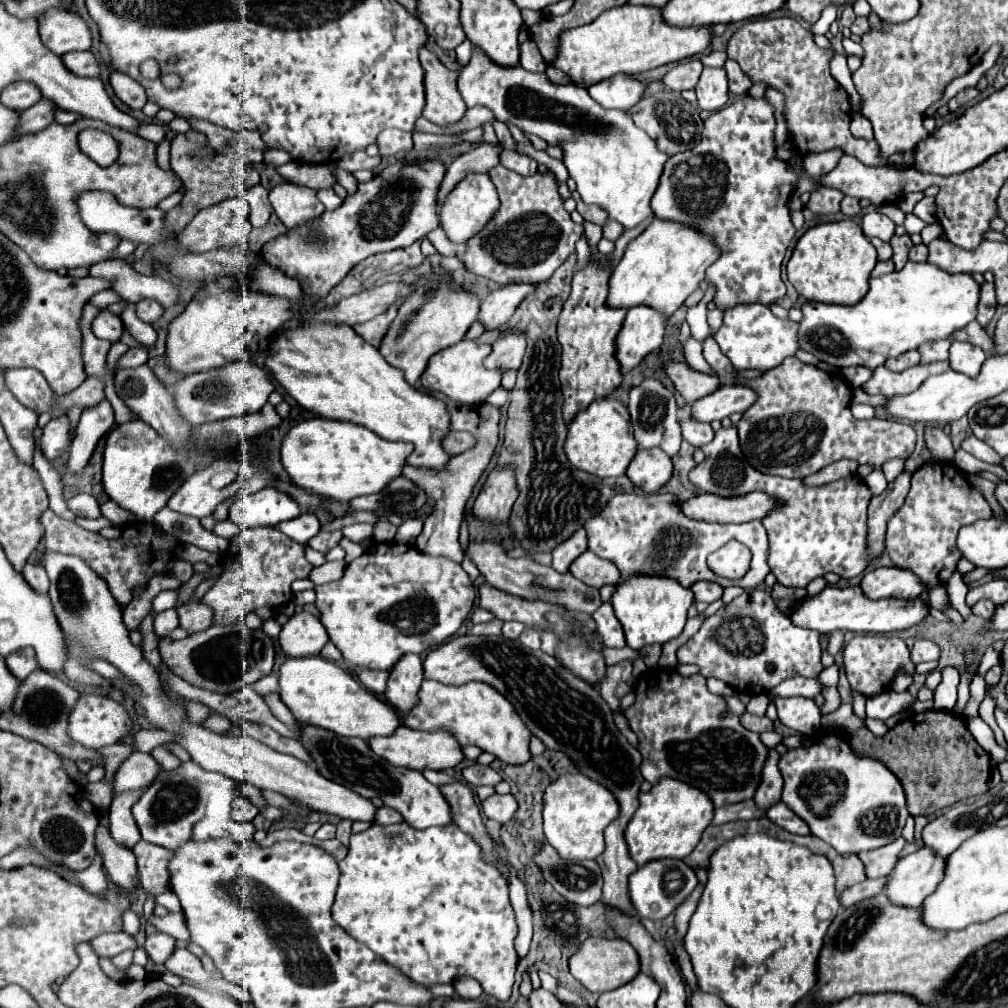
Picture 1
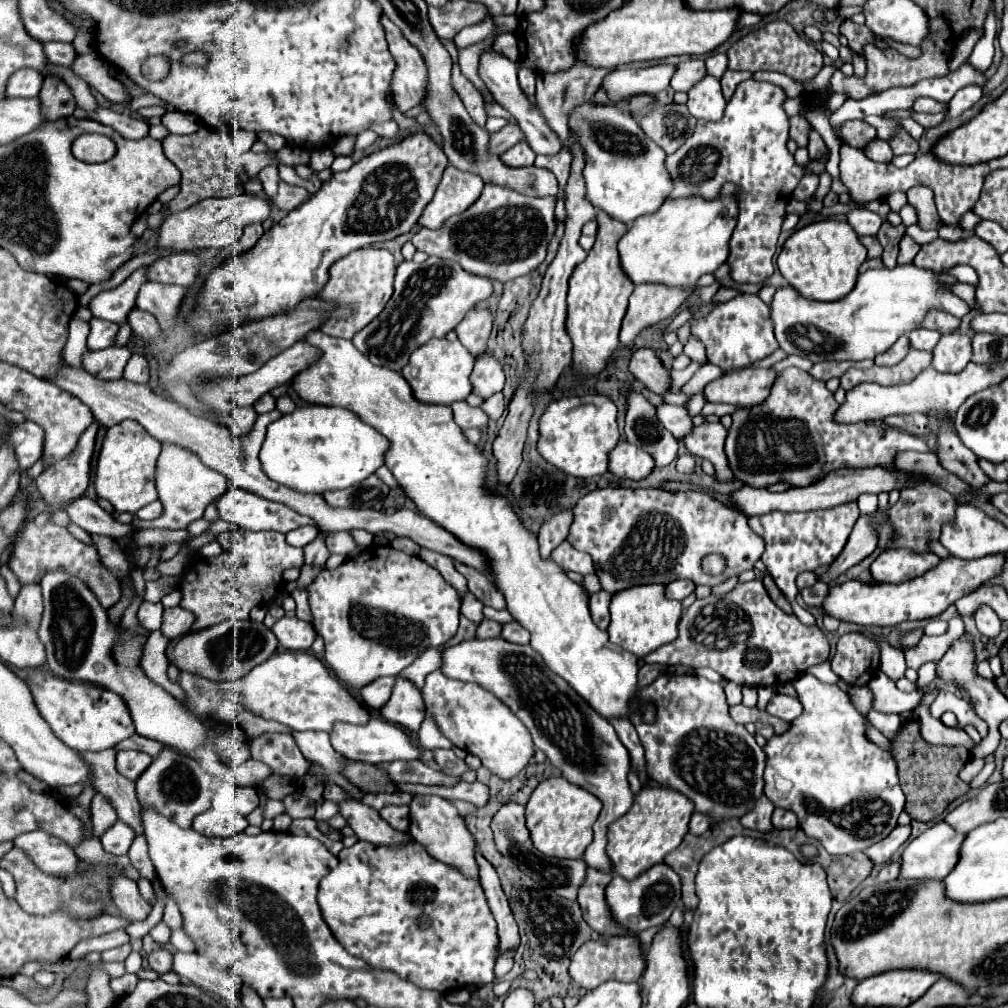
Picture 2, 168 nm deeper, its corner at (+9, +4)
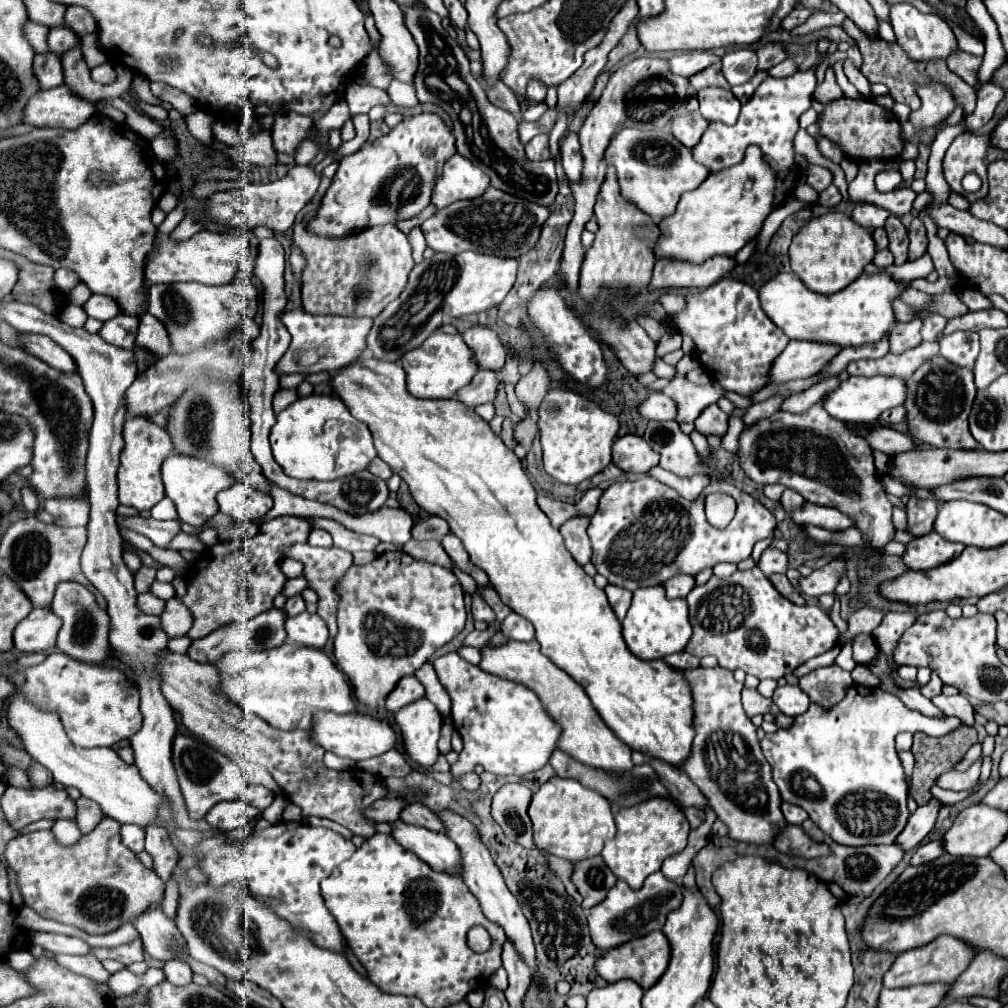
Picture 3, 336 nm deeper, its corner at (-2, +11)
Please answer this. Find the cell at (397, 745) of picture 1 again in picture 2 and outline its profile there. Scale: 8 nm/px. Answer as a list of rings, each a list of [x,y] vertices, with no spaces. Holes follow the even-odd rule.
[[[372,719],[368,721],[368,725],[348,725],[348,723],[340,723],[336,725],[336,729],[330,733],[330,743],[332,747],[354,761],[368,761],[368,763],[388,763],[388,761],[410,761],[410,759],[420,759],[422,757],[422,749],[416,741],[414,735],[406,733],[404,729],[400,729],[394,723],[388,723],[384,719]]]

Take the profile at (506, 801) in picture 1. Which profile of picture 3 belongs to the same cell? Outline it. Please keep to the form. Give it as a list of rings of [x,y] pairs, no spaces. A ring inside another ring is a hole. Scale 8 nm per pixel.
[[[467,772],[467,774],[463,774],[463,776],[459,778],[459,784],[461,784],[465,790],[477,790],[479,784],[481,784],[481,780],[479,780],[479,776],[477,776],[475,772]]]

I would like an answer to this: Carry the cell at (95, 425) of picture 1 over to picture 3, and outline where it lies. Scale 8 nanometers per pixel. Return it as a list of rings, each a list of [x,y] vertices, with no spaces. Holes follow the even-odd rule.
[[[85,496],[71,498],[71,500],[51,498],[51,500],[45,500],[43,510],[53,516],[53,522],[57,526],[71,528],[71,526],[87,526],[89,522],[89,502]]]

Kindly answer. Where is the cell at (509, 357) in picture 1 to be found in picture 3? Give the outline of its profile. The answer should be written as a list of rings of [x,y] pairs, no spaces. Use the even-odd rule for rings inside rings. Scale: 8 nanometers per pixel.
[[[481,370],[473,376],[473,380],[467,386],[463,386],[455,394],[455,398],[467,408],[475,408],[479,404],[493,402],[493,398],[497,396],[497,384],[499,384],[499,374]]]

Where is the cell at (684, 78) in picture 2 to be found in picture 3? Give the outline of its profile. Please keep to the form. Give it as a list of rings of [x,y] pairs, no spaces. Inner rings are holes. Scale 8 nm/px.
[[[709,66],[707,70],[703,70],[703,74],[695,74],[695,78],[689,78],[691,86],[695,90],[701,88],[709,88],[709,86],[719,86],[719,88],[731,88],[727,84],[727,80],[721,74],[721,66]]]

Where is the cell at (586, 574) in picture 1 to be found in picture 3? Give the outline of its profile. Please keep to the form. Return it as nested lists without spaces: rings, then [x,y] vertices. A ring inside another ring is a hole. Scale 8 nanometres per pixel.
[[[577,516],[567,520],[559,530],[565,540],[565,548],[581,566],[585,566],[591,560],[591,544],[587,538],[589,522],[591,522],[589,516]]]

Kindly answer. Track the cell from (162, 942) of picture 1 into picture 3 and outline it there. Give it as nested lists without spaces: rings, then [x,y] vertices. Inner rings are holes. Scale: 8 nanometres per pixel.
[[[167,962],[163,970],[165,970],[165,976],[167,976],[167,980],[171,984],[175,984],[175,986],[187,986],[187,984],[191,984],[193,972],[191,972],[189,964],[183,964],[183,962]]]

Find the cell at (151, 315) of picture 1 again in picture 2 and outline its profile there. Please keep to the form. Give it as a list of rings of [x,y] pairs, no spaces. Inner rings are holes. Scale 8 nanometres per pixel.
[[[134,307],[128,315],[128,323],[132,327],[132,333],[136,337],[142,337],[142,339],[152,339],[160,333],[160,325],[156,321],[156,317],[152,317],[152,313],[148,311],[142,311],[138,307]]]

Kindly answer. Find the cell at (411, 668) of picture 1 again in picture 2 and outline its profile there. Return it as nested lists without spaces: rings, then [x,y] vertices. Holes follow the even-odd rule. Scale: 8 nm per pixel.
[[[398,675],[392,687],[392,695],[388,703],[384,703],[380,713],[386,721],[398,723],[404,729],[410,729],[416,733],[420,729],[420,723],[424,721],[424,703],[422,703],[420,691],[412,681]]]

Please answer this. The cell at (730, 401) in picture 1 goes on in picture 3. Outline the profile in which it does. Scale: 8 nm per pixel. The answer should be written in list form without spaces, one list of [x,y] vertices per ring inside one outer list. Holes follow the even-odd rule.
[[[789,342],[783,354],[773,362],[771,382],[789,382],[819,374],[837,354],[841,346],[825,342]]]

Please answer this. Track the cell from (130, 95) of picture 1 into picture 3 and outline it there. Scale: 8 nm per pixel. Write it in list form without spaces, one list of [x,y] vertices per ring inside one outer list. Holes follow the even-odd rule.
[[[105,62],[105,64],[91,70],[91,78],[95,82],[99,82],[99,84],[111,84],[111,82],[115,82],[115,76],[117,74],[115,74],[115,70],[113,70],[113,66],[109,62]]]

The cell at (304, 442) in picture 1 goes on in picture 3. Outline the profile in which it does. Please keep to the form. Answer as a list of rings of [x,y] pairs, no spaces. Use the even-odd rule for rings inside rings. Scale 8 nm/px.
[[[311,394],[281,410],[271,428],[269,442],[275,462],[287,476],[299,480],[343,478],[365,470],[377,456],[367,424],[353,418],[343,400],[333,394]]]

